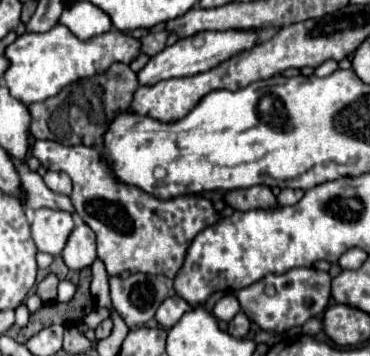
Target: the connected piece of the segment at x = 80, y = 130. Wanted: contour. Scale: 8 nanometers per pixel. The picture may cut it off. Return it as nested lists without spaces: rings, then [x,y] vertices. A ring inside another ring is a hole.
[[[112,64],[104,74],[78,80],[66,86],[60,94],[44,102],[30,104],[28,106],[28,110],[32,112],[30,132],[36,140],[48,138],[54,142],[64,142],[64,144],[82,142],[84,146],[94,146],[102,150],[104,134],[108,132],[112,120],[130,106],[136,88],[138,88],[136,72],[132,72],[130,66],[126,64]]]

